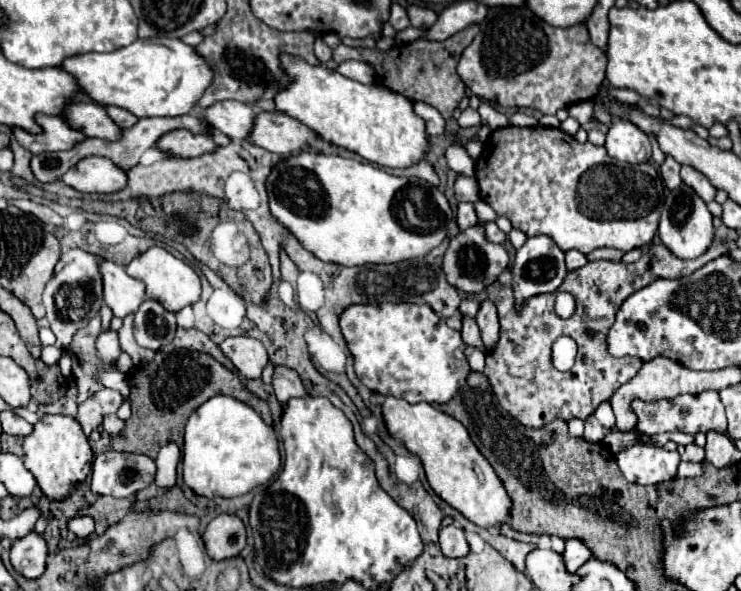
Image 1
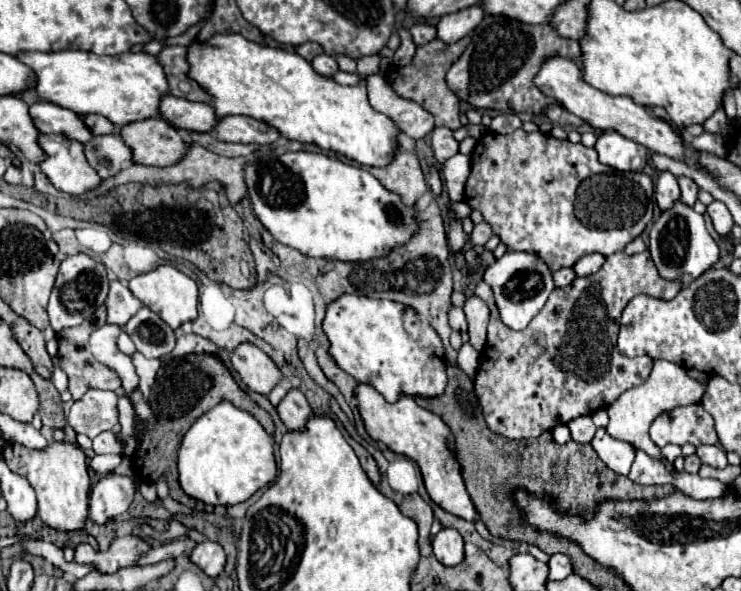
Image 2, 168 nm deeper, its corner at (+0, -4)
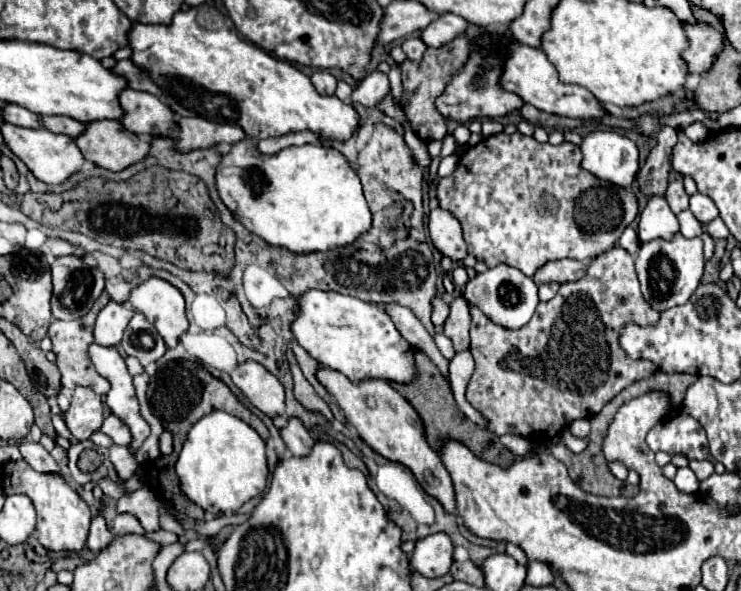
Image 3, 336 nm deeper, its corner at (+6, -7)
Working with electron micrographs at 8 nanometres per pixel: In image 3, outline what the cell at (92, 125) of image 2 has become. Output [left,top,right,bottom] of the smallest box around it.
[45,115,85,139]

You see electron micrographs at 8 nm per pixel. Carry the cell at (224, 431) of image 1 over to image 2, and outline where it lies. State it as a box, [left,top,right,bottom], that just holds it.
[179,404,277,506]

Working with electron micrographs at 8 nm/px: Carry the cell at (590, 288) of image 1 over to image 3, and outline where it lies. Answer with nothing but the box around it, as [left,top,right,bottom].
[467,247,659,443]

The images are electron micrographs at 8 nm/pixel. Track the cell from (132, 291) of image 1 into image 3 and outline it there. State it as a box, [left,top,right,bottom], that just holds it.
[95,299,133,345]

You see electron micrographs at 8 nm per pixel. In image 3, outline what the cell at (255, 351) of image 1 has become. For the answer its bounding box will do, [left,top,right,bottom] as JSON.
[231,361,285,417]

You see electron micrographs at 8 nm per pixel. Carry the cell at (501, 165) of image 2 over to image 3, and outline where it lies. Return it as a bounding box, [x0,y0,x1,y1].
[437,133,639,275]

